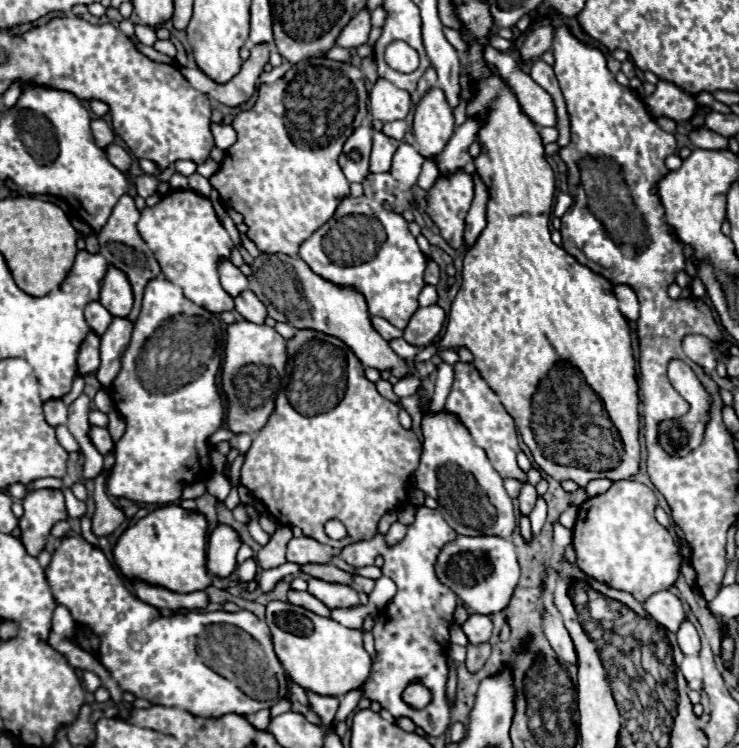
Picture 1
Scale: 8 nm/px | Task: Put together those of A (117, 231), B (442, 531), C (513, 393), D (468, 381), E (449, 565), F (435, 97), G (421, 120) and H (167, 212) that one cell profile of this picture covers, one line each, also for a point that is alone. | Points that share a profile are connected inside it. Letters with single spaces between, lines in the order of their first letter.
A
B
C
D
E
F G
H

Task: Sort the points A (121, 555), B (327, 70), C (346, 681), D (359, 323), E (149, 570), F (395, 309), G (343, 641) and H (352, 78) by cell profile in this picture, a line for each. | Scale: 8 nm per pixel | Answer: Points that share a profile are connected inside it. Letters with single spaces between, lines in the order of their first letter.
A E
B H
C G
D
F

